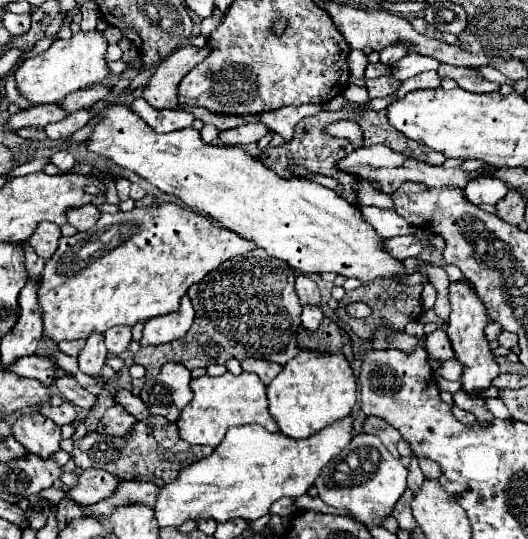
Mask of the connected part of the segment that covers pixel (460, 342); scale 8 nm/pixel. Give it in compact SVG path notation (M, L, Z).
M460 280L460 282L450 282L450 306L452 314L448 318L448 328L446 334L450 336L452 348L456 352L456 358L464 364L464 374L462 374L462 386L470 394L478 388L488 388L490 382L498 376L498 364L494 362L494 354L488 346L488 338L484 334L486 324L490 322L486 306L482 298L476 294L476 290L470 286L470 280Z

